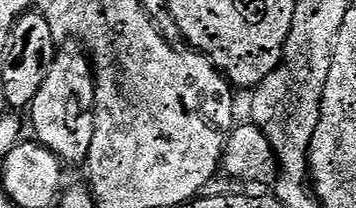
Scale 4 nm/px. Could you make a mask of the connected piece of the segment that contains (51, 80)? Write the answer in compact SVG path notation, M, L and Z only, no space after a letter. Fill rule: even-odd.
M83 54L79 56L59 56L55 65L46 69L45 75L39 85L39 92L35 100L29 105L31 120L35 123L35 132L38 143L58 156L64 162L70 160L86 161L91 156L93 146L93 134L95 133L95 78L88 57Z

